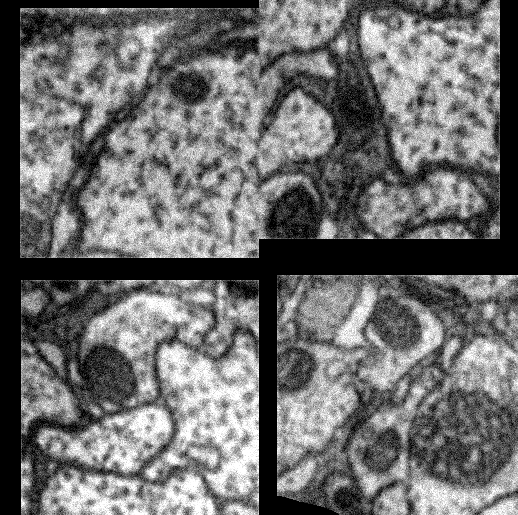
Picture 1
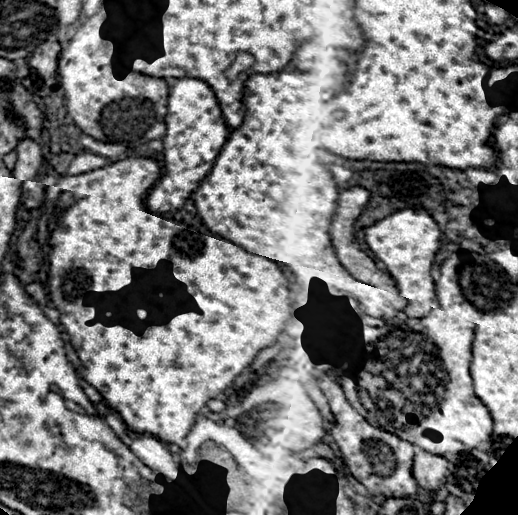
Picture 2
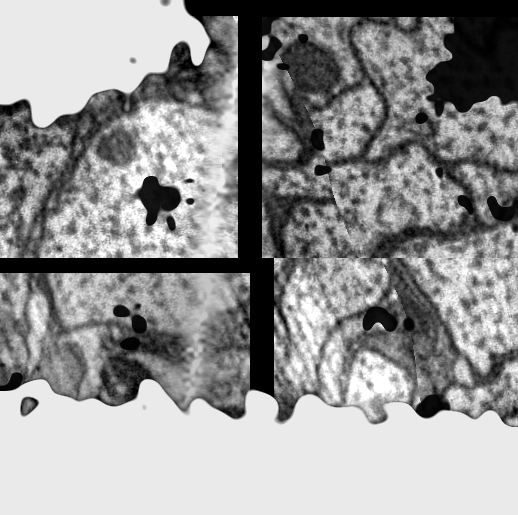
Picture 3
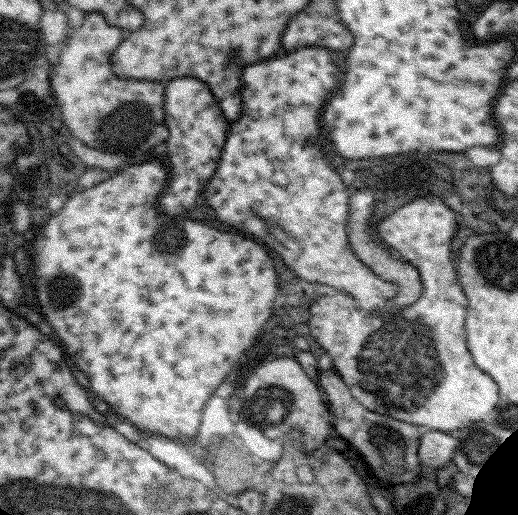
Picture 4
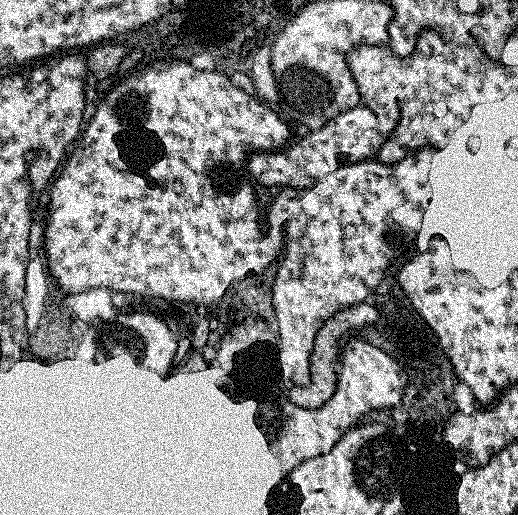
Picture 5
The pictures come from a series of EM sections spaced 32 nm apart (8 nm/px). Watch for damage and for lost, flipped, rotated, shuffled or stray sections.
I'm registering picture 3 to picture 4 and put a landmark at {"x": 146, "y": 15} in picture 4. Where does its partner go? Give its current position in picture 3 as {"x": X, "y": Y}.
{"x": 419, "y": 32}

